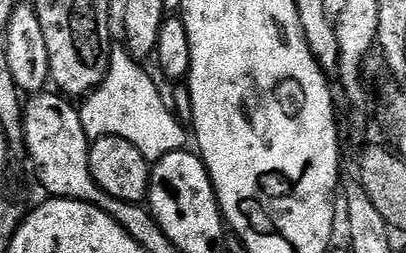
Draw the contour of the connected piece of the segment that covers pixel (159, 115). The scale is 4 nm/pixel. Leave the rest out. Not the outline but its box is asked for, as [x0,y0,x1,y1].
[80,46,188,161]

